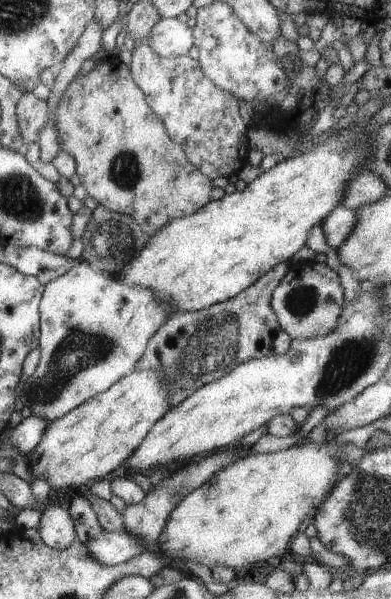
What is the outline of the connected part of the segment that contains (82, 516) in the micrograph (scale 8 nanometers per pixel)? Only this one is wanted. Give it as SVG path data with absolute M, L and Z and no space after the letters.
M74 494L69 505L67 505L67 509L75 522L76 539L81 543L86 544L103 533L96 513L88 499Z

